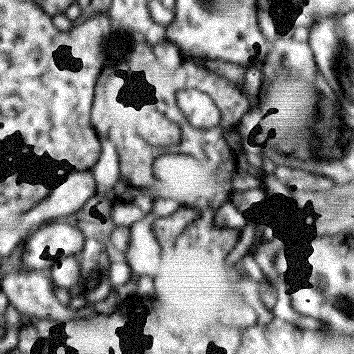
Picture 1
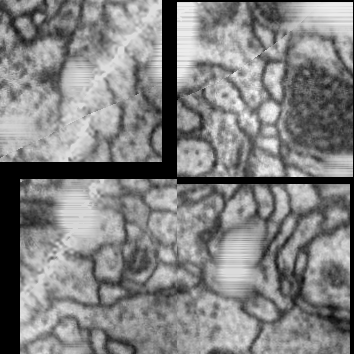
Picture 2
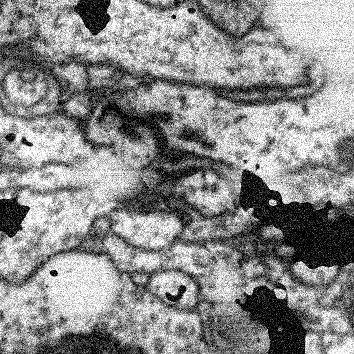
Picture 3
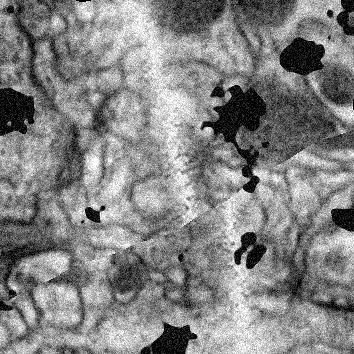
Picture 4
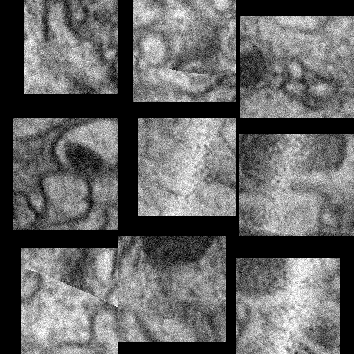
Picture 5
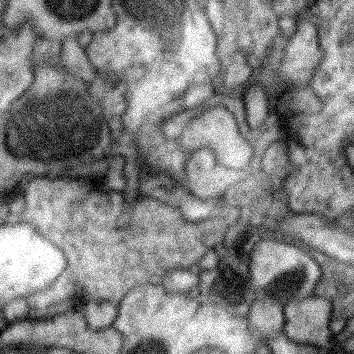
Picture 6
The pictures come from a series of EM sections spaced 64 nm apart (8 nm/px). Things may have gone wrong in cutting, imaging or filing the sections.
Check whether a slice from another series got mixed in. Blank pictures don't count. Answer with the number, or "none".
3

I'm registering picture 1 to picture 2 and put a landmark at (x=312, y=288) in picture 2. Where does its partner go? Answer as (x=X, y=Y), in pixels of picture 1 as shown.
(x=297, y=298)

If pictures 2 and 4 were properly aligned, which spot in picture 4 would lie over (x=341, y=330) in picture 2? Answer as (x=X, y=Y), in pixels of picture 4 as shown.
(x=342, y=318)

